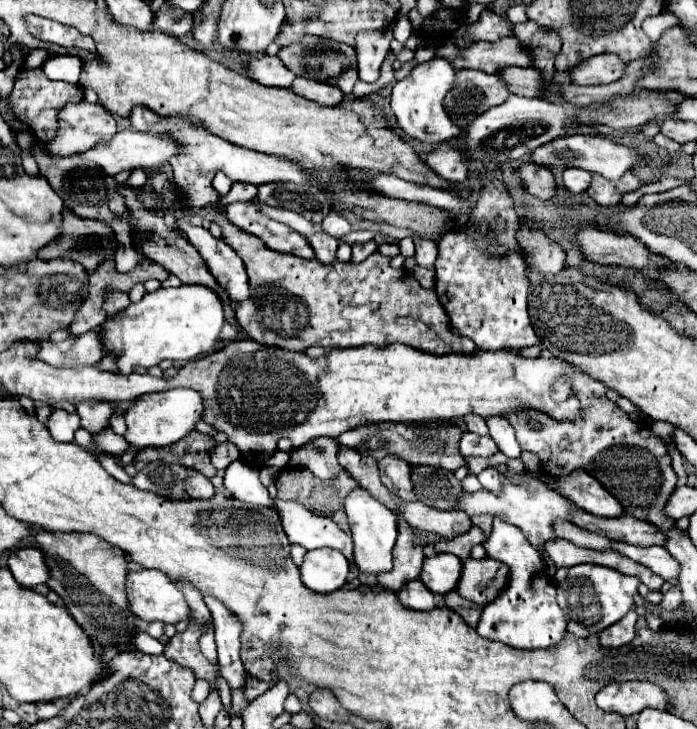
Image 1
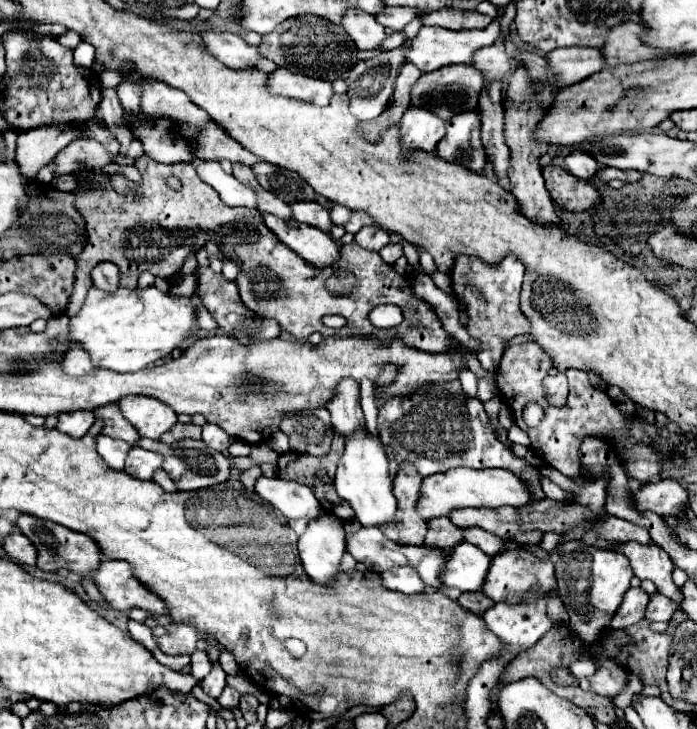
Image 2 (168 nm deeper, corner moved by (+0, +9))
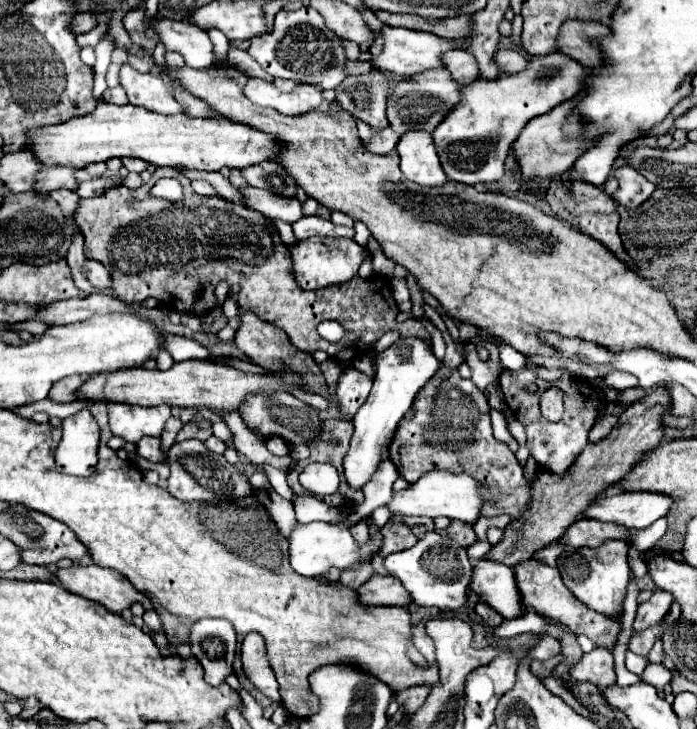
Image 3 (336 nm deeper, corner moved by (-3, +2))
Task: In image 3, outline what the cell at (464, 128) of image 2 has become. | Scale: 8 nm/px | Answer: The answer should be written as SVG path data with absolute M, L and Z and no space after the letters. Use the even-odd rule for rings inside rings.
M552 52L550 56L532 56L526 70L516 74L500 74L494 80L478 76L474 84L462 86L462 100L432 132L438 148L440 164L452 182L488 184L504 174L504 160L512 142L534 116L550 112L554 106L572 100L588 76L588 68L580 62Z

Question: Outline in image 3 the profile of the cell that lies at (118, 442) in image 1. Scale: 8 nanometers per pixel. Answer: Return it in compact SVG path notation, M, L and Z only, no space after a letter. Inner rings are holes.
M200 440L176 442L168 450L168 466L168 492L182 502L234 502L252 492L248 480L244 480L244 476L240 476L226 458L222 454L212 454Z

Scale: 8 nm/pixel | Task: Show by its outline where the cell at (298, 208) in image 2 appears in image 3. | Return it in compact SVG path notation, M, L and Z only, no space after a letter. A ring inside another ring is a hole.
M252 186L240 188L238 192L246 200L246 206L262 212L268 218L278 218L278 220L284 220L288 224L294 224L296 220L302 218L302 206L300 206L300 202L296 198L276 196L272 192L252 188Z

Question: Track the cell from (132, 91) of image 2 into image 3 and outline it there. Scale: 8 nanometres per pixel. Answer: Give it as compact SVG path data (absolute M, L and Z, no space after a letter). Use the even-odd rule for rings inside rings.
M116 86L116 88L108 88L102 96L102 100L106 102L112 102L112 104L128 104L128 96L124 92L122 86Z

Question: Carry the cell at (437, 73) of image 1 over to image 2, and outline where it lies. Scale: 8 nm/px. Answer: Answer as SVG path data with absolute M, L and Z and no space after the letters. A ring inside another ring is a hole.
M411 103L401 119L401 141L405 149L435 151L435 145L445 135L445 121L431 109Z

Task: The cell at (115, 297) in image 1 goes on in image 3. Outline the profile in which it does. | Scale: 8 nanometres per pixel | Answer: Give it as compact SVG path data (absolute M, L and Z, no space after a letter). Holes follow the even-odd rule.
M84 260L84 268L86 268L86 278L92 286L100 288L100 290L106 290L110 288L110 272L106 270L106 266L98 264L96 260Z

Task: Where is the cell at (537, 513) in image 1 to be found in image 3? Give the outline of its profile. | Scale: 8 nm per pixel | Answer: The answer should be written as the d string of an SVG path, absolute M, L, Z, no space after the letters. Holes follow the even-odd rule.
M428 472L424 474L416 484L410 484L402 492L394 492L392 500L386 504L392 514L402 514L402 516L426 516L426 518L436 518L436 516L446 516L446 518L458 518L462 522L474 522L480 516L480 508L484 504L482 500L482 488L472 476L468 474L450 474L450 472Z

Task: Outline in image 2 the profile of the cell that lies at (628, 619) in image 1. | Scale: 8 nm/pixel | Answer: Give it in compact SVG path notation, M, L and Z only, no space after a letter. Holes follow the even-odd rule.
M641 587L629 589L625 593L623 605L617 609L617 613L611 619L611 625L609 627L613 627L613 629L627 629L629 625L641 621L645 617L647 603L649 603L649 595Z

